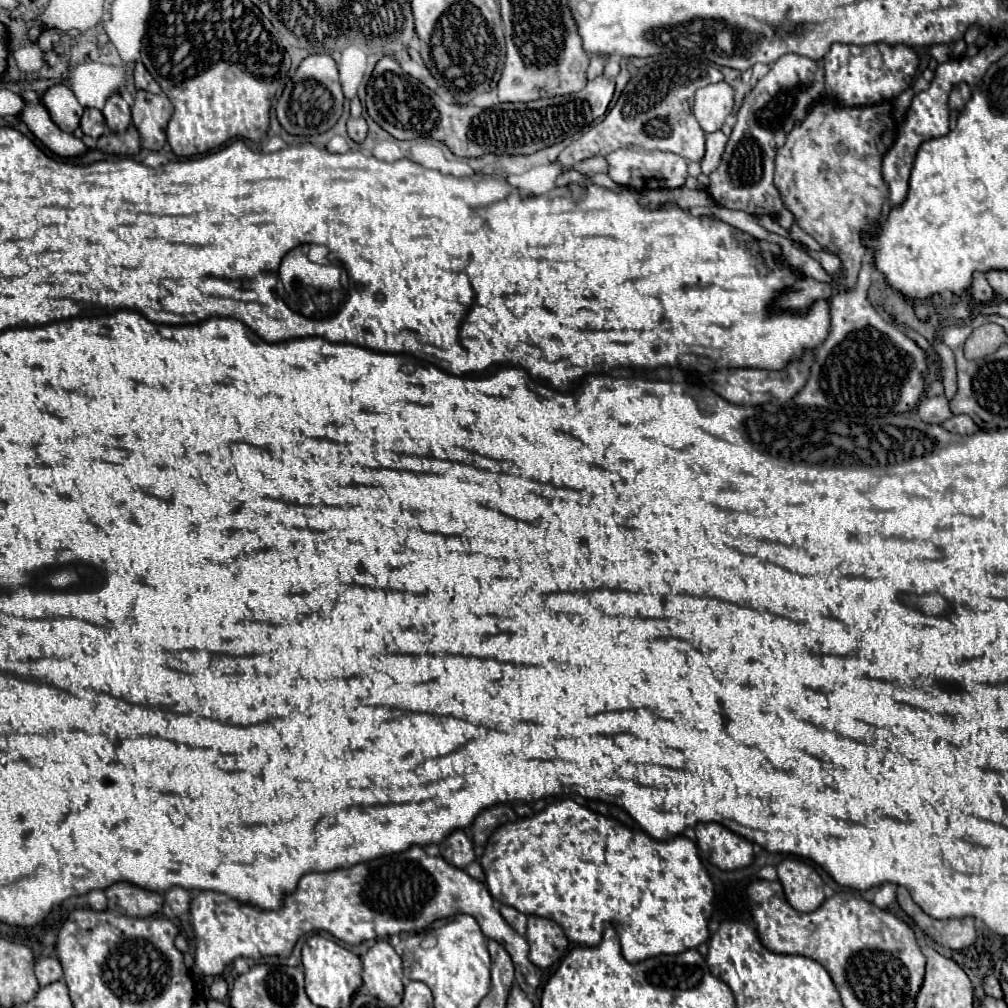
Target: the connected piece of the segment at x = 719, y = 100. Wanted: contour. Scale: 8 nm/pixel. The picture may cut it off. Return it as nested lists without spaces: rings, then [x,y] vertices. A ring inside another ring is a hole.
[[[724,81],[706,85],[696,91],[694,115],[704,133],[714,133],[722,129],[726,117],[732,113],[732,87]]]

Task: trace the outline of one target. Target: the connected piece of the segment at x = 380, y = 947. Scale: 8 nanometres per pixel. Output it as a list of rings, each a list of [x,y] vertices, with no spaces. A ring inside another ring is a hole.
[[[376,941],[362,957],[362,981],[376,999],[398,1007],[402,1001],[402,959],[388,941]]]

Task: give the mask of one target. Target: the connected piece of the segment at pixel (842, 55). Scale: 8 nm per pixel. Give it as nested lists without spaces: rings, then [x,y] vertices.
[[[832,45],[824,57],[826,67],[826,93],[844,105],[874,105],[880,101],[896,99],[912,81],[918,57],[908,45]]]

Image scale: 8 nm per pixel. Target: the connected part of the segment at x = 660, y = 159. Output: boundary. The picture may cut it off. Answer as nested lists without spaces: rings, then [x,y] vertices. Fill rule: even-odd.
[[[616,149],[614,153],[606,155],[606,161],[610,165],[608,175],[624,185],[630,187],[634,191],[644,191],[644,189],[674,189],[674,187],[682,187],[686,181],[686,159],[676,155],[676,153],[668,153],[668,151],[638,151],[638,149]]]

